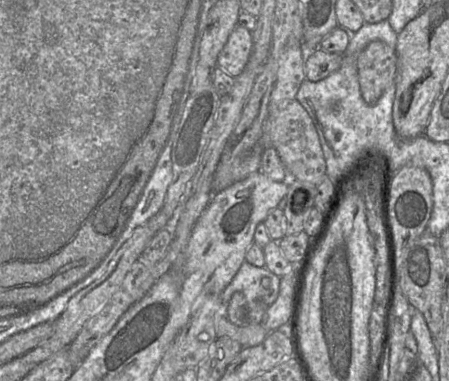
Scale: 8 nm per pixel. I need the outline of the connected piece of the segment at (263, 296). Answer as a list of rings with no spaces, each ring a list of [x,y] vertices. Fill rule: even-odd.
[[[244,261],[220,297],[222,303],[227,305],[235,292],[241,292],[248,305],[254,304],[254,302],[272,304],[278,297],[279,288],[279,276],[269,271],[265,266],[255,266]],[[263,277],[270,279],[268,287],[262,286]]]

